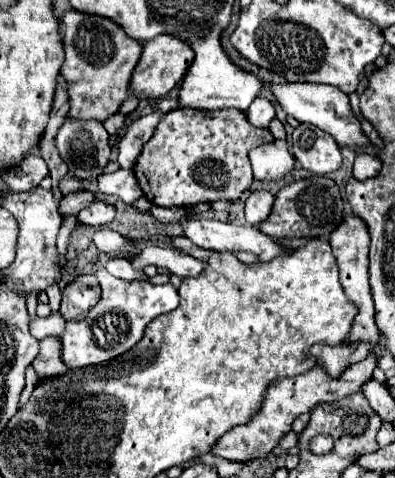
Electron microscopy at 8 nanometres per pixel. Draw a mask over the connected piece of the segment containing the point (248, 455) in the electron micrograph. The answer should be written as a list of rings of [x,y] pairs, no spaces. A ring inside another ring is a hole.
[[[368,354],[366,360],[350,364],[342,378],[332,380],[330,376],[324,376],[324,372],[320,368],[312,368],[310,372],[306,372],[304,376],[296,376],[292,380],[282,380],[280,384],[272,384],[272,388],[268,388],[268,396],[264,400],[264,408],[244,426],[236,426],[230,432],[226,432],[220,438],[220,444],[216,444],[216,448],[212,450],[212,454],[220,456],[220,458],[228,458],[234,462],[250,462],[256,458],[264,458],[268,452],[272,452],[278,446],[278,440],[290,432],[292,428],[292,420],[304,412],[310,412],[314,404],[318,402],[336,402],[348,394],[356,394],[362,390],[362,386],[372,380],[372,372],[376,368],[376,356]]]

